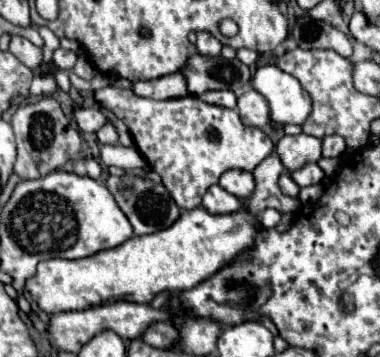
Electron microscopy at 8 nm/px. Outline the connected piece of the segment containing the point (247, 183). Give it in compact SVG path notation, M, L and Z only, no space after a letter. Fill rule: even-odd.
M232 170L232 172L224 172L224 176L218 182L224 190L232 192L234 196L238 196L240 200L248 200L256 188L256 180L252 172L240 172L240 170Z

